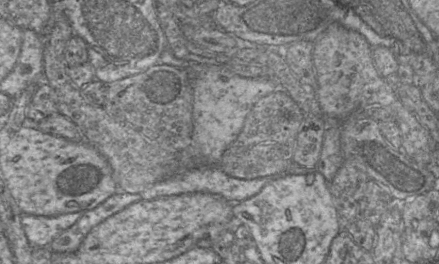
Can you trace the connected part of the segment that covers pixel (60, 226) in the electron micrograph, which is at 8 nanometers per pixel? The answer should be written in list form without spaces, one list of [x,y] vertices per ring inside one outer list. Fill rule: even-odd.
[[[64,213],[55,216],[22,214],[21,225],[33,248],[48,247],[58,235],[72,226],[82,213]]]

